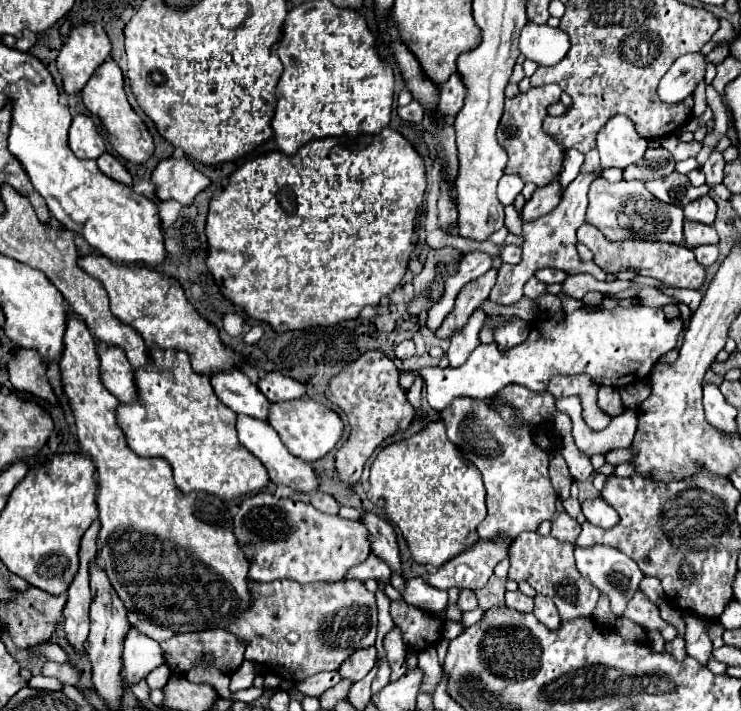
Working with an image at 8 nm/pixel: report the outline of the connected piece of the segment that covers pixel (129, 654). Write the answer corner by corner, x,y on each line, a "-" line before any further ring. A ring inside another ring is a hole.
130,628
126,640
124,640
124,652
122,652
122,676
126,680
126,686
134,686
142,678
148,676
154,668
164,664
164,654
160,650
160,644
150,640
148,636
136,632

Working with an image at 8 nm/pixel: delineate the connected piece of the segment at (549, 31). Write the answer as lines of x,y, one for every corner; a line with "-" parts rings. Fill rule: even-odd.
528,22
520,32
518,48
528,60
538,62
540,66
552,66
564,58
570,42
568,36
558,28

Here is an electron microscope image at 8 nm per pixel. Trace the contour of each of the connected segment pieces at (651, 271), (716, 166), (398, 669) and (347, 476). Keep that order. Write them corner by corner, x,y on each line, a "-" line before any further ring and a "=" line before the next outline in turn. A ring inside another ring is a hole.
590,224
580,226
578,230
578,242
586,244
594,252
594,262
604,270
604,272
622,272
622,270
636,270
642,276
654,276
654,278
664,278
664,286
683,286
681,288
699,289
706,277
706,269
696,264
692,258
692,250
688,250
682,244
666,244
666,242
608,242
600,230
596,230
=
712,148
710,160
702,166
702,172
706,174
706,184
708,186
714,186
714,184
722,182
722,168
724,168
724,158
716,148
=
392,628
384,636
384,650
386,650
386,660
388,660
391,668
390,680
396,682
408,670
408,666
406,666
406,644
402,640
400,628
=
378,350
362,354
356,362
348,364
344,372
330,380
326,396
348,416
348,422
352,426
350,438
336,452
336,470
344,482
356,484
360,480
364,462
372,456
380,442
396,430
406,430
412,422
416,412
406,398
408,390
404,390
398,380
400,370
388,356
380,354

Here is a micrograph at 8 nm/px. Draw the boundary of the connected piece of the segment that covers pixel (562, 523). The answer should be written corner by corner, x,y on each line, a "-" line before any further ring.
566,512
558,514
552,520
552,532
550,532
550,536
554,536
560,542
576,544
576,538
580,536
580,524
574,518
570,518

